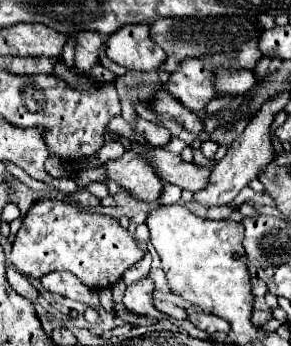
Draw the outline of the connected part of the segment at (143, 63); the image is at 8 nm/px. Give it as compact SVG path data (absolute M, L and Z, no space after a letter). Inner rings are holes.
M125 25L105 41L105 53L129 71L153 71L165 61L165 51L149 39L147 25Z

